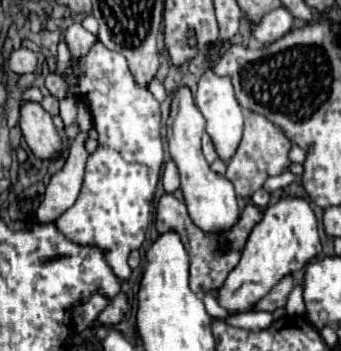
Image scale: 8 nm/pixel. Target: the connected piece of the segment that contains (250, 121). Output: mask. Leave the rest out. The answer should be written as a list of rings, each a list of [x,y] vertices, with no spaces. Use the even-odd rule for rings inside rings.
[[[246,112],[242,142],[240,142],[236,154],[228,160],[228,170],[226,170],[226,178],[234,184],[236,194],[242,198],[250,198],[256,190],[260,190],[264,180],[270,176],[268,168],[282,168],[282,172],[286,172],[290,166],[290,160],[288,160],[290,148],[292,148],[292,142],[286,138],[286,134],[280,126],[274,126],[262,114]]]

